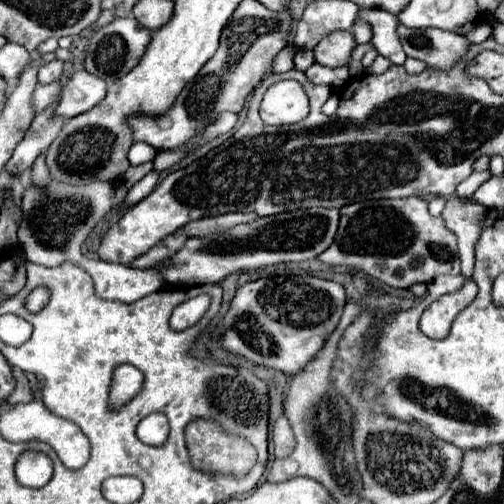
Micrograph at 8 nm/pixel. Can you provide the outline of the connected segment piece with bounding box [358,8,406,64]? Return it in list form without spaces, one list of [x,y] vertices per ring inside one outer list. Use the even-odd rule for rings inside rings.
[[[360,8],[358,16],[372,26],[372,44],[378,54],[388,58],[392,64],[404,64],[404,50],[400,46],[396,26],[398,18],[380,8]]]

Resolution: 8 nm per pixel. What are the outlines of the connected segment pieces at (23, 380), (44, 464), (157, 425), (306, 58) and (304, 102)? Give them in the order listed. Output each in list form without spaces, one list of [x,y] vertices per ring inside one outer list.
[[[12,366],[12,374],[14,374],[14,380],[16,380],[16,388],[14,392],[10,394],[8,402],[10,404],[18,404],[18,402],[30,402],[32,400],[32,392],[30,392],[30,386],[28,386],[28,378],[22,370],[18,370],[16,366]]]
[[[27,450],[16,462],[16,478],[22,486],[42,488],[54,472],[54,464],[50,456],[42,452]]]
[[[154,412],[154,414],[146,416],[146,418],[138,424],[136,434],[138,434],[138,438],[140,438],[144,444],[160,446],[162,442],[166,442],[166,438],[168,438],[168,434],[170,434],[170,424],[168,424],[166,414]]]
[[[302,50],[302,52],[296,52],[296,56],[294,56],[294,68],[296,70],[302,70],[304,72],[312,62],[314,62],[312,50]]]
[[[294,80],[270,86],[260,102],[260,116],[266,124],[294,124],[308,114],[308,98]]]

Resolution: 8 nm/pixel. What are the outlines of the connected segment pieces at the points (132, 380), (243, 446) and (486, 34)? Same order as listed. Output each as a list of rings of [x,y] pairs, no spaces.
[[[122,364],[114,370],[114,378],[112,378],[112,390],[110,390],[110,404],[114,408],[126,404],[126,400],[134,398],[134,394],[138,394],[138,390],[142,388],[142,372],[136,370],[130,364]]]
[[[194,420],[186,428],[186,444],[190,452],[190,462],[196,470],[210,472],[210,474],[232,474],[232,476],[246,476],[257,461],[256,448],[246,442],[244,438],[226,434],[220,424],[214,420]]]
[[[482,22],[482,26],[476,26],[474,30],[470,30],[470,34],[466,34],[466,38],[468,38],[470,44],[480,44],[486,38],[490,38],[490,34],[492,34],[490,24],[488,22]]]

